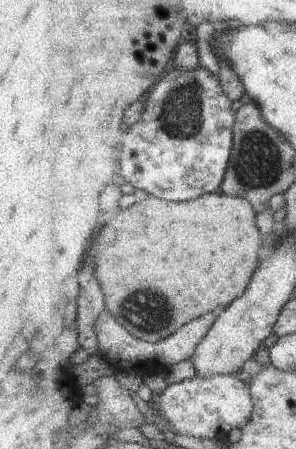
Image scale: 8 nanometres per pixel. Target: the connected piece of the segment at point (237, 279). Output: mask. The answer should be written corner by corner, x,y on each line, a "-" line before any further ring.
222,191
213,194
203,195
195,200
187,202
171,202
150,195
145,200
137,200
129,208
118,211
110,218
105,218
103,224
96,234
97,243
93,248
95,261
95,279
101,285
107,310
136,338
144,341
154,342
166,339
174,335
181,327
190,323
197,317
229,306
235,299
244,295
244,292
251,285
252,278
261,264
264,243
262,234
256,225
256,210
253,205
244,198
230,197

